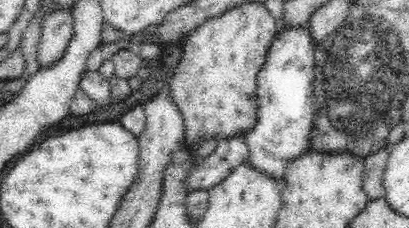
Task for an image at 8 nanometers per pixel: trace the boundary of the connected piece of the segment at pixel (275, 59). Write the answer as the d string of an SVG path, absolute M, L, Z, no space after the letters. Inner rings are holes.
M306 26L281 30L256 76L257 120L255 126L242 136L251 167L278 181L283 180L289 162L309 148L313 117L317 110L317 97L313 91L314 52Z

